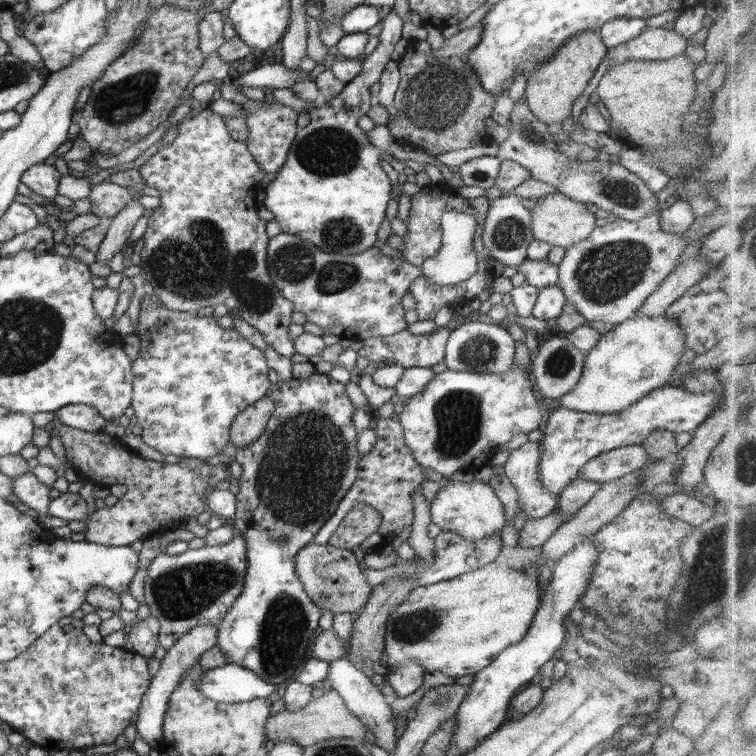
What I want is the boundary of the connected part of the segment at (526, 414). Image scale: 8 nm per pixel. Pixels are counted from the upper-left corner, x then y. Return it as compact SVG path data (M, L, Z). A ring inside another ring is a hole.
M516 361L506 372L500 374L446 370L436 374L420 394L405 399L404 411L400 412L398 422L404 429L406 445L422 467L432 468L443 478L449 478L458 470L474 474L489 465L493 453L513 437L538 430L542 422L542 412L539 412L538 406L539 397L534 389L532 377L524 372Z

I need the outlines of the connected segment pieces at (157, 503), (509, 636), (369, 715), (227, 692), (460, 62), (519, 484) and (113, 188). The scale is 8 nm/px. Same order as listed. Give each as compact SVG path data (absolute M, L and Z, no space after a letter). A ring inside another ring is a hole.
M57 419L52 420L45 430L62 442L67 461L83 477L101 484L101 489L117 484L126 487L126 492L117 498L116 503L88 516L84 532L90 543L128 547L136 540L146 539L151 532L168 530L173 520L197 517L201 512L209 510L205 499L215 490L216 484L229 481L231 477L230 464L212 466L204 459L187 457L182 457L178 464L145 460L103 431L80 431L61 424Z
M502 557L456 578L417 586L396 610L392 610L386 622L382 664L392 669L406 659L418 659L426 672L440 670L450 678L476 674L496 659L504 648L524 638L538 610L541 593L536 574L521 572L516 564Z
M344 655L329 663L327 679L330 682L330 688L341 697L346 708L350 709L362 721L362 724L376 736L376 745L384 748L389 754L392 753L396 747L396 741L399 739L397 723L394 722L394 711L390 708L387 697L382 694L378 686L373 684L372 678L366 676L356 665L352 665L348 655Z
M228 662L224 666L207 670L198 682L199 692L220 703L246 703L267 700L276 685L258 677L254 671Z
M410 39L399 59L400 85L393 99L396 119L389 130L397 142L434 154L482 144L486 120L494 112L494 95L482 88L479 77L463 57L434 57L425 40Z
M532 440L513 450L504 464L504 475L516 488L519 510L526 518L542 518L557 510L559 499L540 481L540 443Z
M104 180L92 187L89 200L91 202L90 213L99 218L110 218L110 220L130 203L131 191L124 186Z

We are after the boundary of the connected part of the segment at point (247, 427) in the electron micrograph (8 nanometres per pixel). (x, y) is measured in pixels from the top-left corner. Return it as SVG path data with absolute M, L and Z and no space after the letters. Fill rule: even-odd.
M262 396L258 402L254 402L248 409L240 412L230 426L230 443L238 449L256 443L265 432L274 405L276 404L268 396Z

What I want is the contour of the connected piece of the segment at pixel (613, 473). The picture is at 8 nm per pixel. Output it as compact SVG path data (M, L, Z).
M641 445L616 448L586 462L584 467L580 468L577 478L602 485L643 468L649 463L649 458Z

